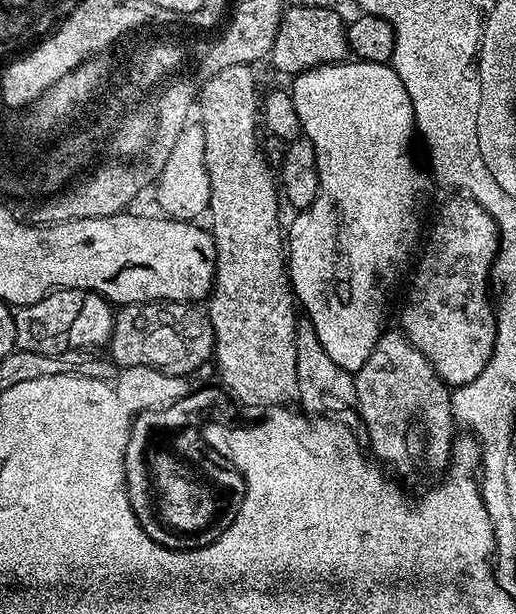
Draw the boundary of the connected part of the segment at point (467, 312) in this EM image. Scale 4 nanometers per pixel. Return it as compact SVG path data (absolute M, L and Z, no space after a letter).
M451 202L451 206L443 210L439 226L435 226L435 238L431 238L431 246L427 246L423 270L415 274L415 290L411 290L408 302L400 305L398 329L411 346L429 360L435 375L451 388L477 380L495 347L496 311L493 304L483 298L483 274L487 274L491 250L495 250L495 226L487 222L487 214L483 214L483 210L475 210L475 206L459 206L459 202Z

